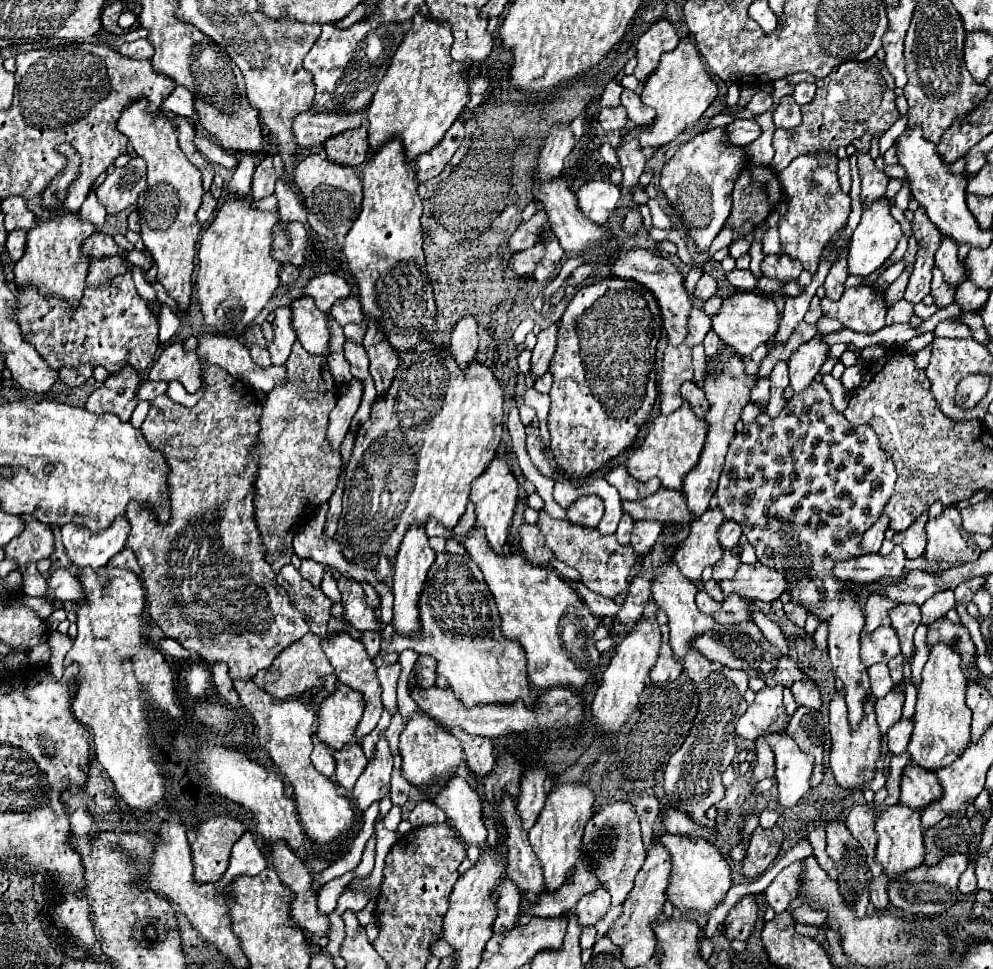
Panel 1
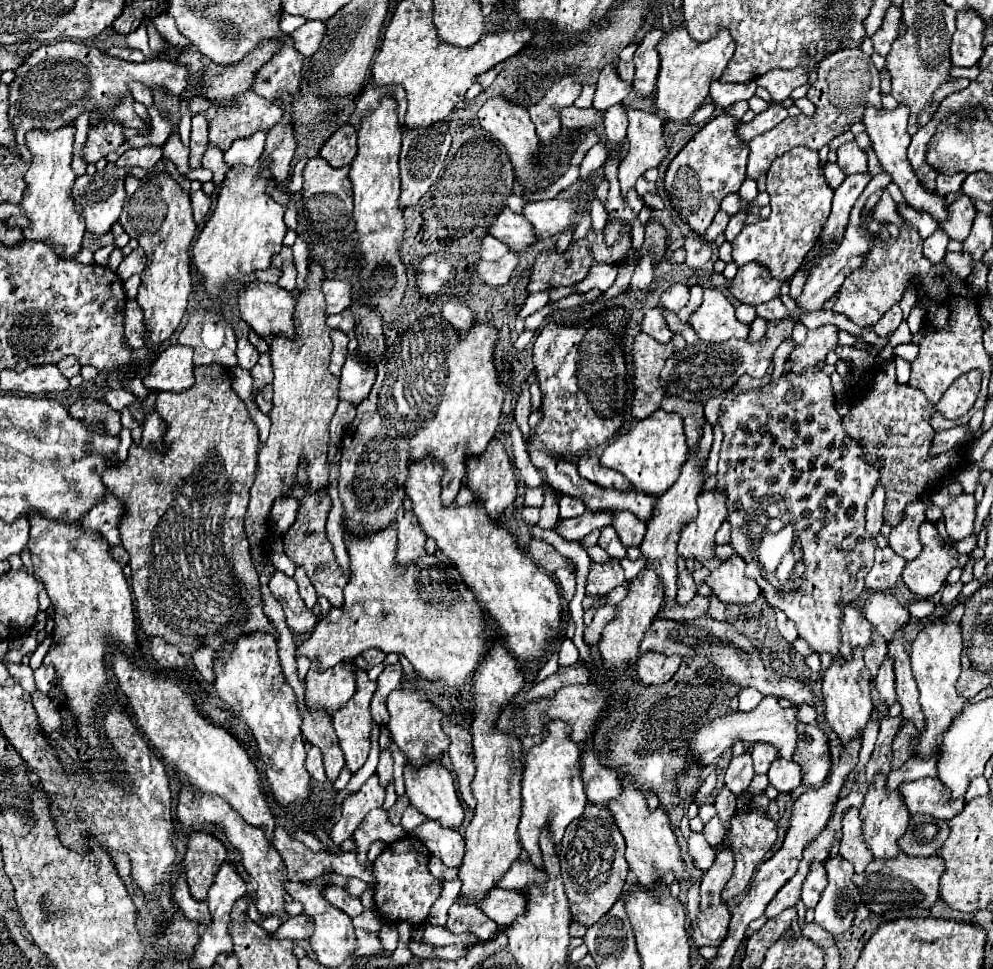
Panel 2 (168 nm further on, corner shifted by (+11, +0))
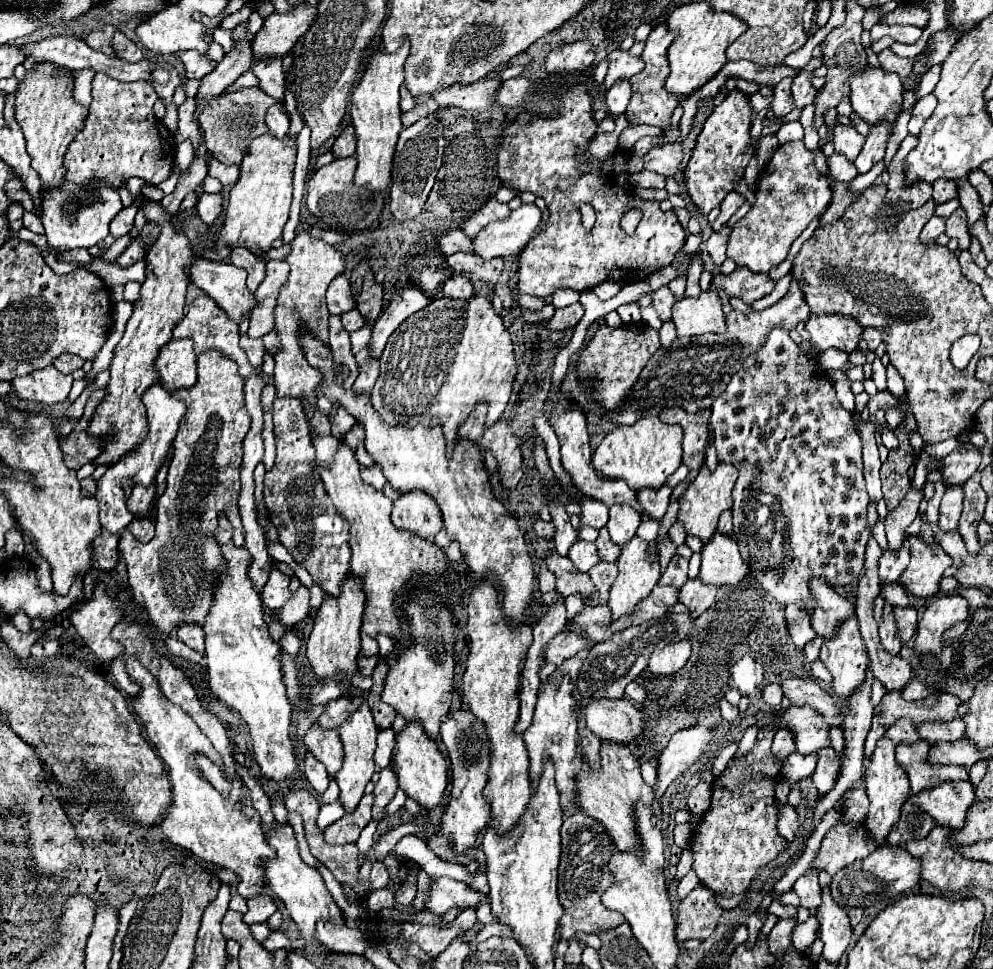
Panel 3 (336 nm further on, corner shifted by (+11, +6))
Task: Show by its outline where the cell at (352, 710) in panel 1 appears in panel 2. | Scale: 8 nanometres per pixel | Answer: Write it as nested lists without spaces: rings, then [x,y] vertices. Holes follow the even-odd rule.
[[[312,662],[306,674],[306,706],[326,708],[330,712],[342,708],[356,692],[354,664],[336,664],[334,668],[322,672],[318,664]]]

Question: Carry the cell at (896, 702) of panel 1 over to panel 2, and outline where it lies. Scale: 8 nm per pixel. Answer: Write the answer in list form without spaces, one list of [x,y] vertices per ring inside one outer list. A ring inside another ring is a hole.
[[[886,656],[884,662],[880,664],[880,670],[878,670],[878,676],[876,676],[876,690],[878,690],[880,698],[888,702],[888,706],[896,700],[896,692],[894,692],[894,660],[890,660],[890,656]]]

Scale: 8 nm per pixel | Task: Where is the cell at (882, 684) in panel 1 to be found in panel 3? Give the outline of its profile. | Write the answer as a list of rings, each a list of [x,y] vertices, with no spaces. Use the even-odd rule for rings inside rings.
[[[880,712],[873,717],[870,731],[865,741],[865,757],[870,758],[873,754],[877,741],[884,736],[886,729],[879,724]]]

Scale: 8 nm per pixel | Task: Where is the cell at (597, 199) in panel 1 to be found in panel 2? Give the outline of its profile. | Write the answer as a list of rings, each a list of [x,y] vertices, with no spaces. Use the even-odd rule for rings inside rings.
[[[576,198],[526,202],[522,210],[526,220],[534,224],[534,232],[538,232],[538,240],[564,232],[568,226],[572,226],[578,220],[580,212],[582,212],[582,204]]]

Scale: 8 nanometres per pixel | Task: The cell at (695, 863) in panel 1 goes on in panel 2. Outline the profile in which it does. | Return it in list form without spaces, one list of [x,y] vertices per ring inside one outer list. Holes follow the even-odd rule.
[[[622,784],[620,798],[610,802],[608,810],[612,812],[616,826],[626,840],[626,862],[642,888],[652,888],[652,884],[666,872],[674,872],[678,882],[688,878],[684,860],[680,858],[680,846],[676,844],[676,836],[668,824],[666,812],[660,808],[652,812],[646,804],[644,792],[640,792],[634,784]]]

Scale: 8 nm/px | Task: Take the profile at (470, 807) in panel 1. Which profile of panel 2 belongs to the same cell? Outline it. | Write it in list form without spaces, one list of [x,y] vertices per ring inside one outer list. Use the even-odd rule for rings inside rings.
[[[434,760],[434,764],[426,764],[422,768],[414,768],[412,764],[406,764],[404,784],[406,784],[406,796],[408,796],[410,804],[416,810],[420,810],[426,818],[438,820],[446,828],[458,828],[462,824],[464,810],[462,810],[462,804],[460,804],[460,800],[456,796],[454,780],[452,780],[450,772],[442,766],[442,762]]]

